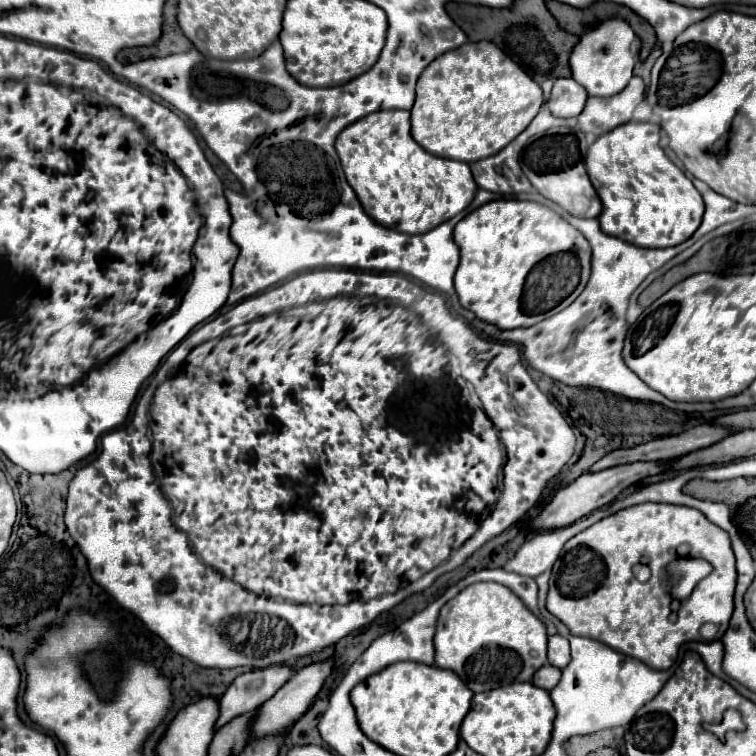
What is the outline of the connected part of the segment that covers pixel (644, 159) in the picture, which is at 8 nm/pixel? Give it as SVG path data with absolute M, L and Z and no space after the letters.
M630 121L606 135L600 135L588 149L584 159L588 177L602 201L602 213L598 217L604 233L620 237L632 245L640 247L674 247L692 237L692 233L702 223L704 203L692 181L664 155L658 145L660 127L656 123L638 123Z

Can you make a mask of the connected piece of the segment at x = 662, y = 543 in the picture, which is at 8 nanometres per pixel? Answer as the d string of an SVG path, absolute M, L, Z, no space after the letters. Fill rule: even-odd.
M640 503L634 507L628 507L624 511L618 511L614 515L608 515L588 529L580 531L576 537L572 537L558 561L554 563L552 577L550 577L550 591L546 599L546 609L558 617L572 635L578 637L590 637L596 639L624 655L630 655L642 663L646 663L652 669L670 669L676 663L676 651L686 641L700 641L700 627L704 623L718 625L716 639L720 639L728 627L728 621L732 617L734 609L734 587L736 587L736 559L730 547L728 533L720 527L712 525L700 511L692 507L680 507L680 505L662 505L662 503ZM680 543L690 545L690 553L698 559L704 559L712 565L712 573L704 577L696 589L690 593L688 599L682 601L682 607L678 611L670 609L672 603L672 581L666 575L666 567L676 557L676 547ZM640 557L650 559L650 571L652 577L646 583L640 583L632 567L640 561Z

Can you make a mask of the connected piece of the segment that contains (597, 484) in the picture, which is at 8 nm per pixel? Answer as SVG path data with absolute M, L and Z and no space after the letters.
M636 461L636 463L608 467L608 469L602 469L602 471L596 471L596 473L586 473L586 475L578 477L574 483L570 483L568 487L560 489L552 497L552 501L542 509L542 513L532 521L532 527L536 527L536 529L566 527L566 525L578 521L580 517L592 513L594 509L600 509L600 507L612 503L616 499L616 495L620 491L624 491L626 487L630 487L632 483L638 483L644 477L658 475L658 471L668 471L668 469L670 469L670 461Z

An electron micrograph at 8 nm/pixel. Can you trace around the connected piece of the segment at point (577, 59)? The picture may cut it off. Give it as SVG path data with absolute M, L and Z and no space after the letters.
M622 19L602 21L596 29L590 29L582 35L576 53L572 53L572 79L586 87L588 95L610 97L620 93L632 77L634 63L640 53L640 39Z

